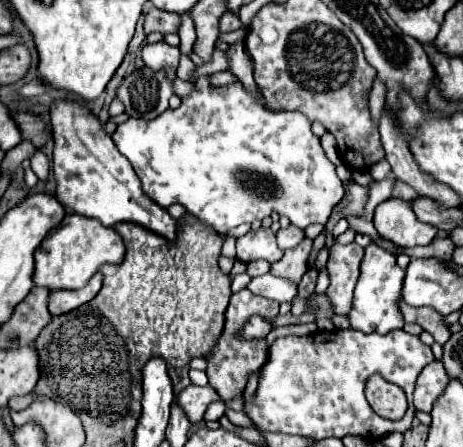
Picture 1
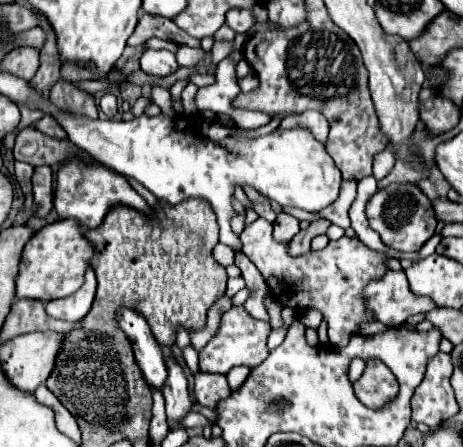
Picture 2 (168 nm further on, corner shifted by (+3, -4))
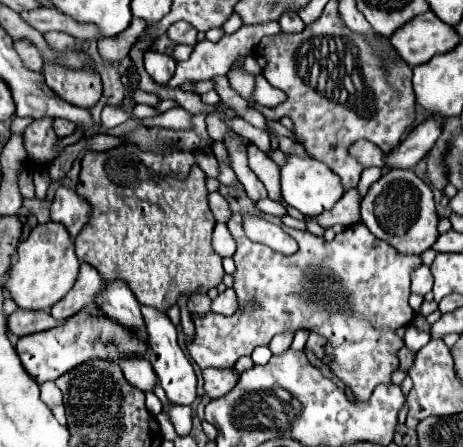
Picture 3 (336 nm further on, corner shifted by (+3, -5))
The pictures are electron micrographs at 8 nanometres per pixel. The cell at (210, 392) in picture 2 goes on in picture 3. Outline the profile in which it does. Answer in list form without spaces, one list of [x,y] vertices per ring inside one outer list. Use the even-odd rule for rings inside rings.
[[[204,369],[204,391],[210,399],[226,395],[238,381],[238,373],[234,369]]]

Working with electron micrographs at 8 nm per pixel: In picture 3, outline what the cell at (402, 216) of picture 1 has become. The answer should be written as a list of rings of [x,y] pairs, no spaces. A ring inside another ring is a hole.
[[[390,169],[366,193],[360,203],[362,223],[382,241],[390,243],[400,253],[420,255],[430,249],[438,237],[438,215],[434,207],[432,189],[408,169]]]

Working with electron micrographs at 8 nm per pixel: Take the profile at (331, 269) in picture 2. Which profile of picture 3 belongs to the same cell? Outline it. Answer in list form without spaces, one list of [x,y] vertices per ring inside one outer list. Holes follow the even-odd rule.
[[[220,185],[220,193],[232,209],[228,229],[238,245],[234,253],[234,291],[240,309],[230,316],[192,315],[196,337],[188,345],[188,353],[194,363],[200,369],[230,369],[240,357],[252,355],[254,347],[268,345],[276,333],[306,329],[328,339],[326,353],[334,357],[330,369],[350,387],[356,401],[368,401],[378,385],[390,385],[392,373],[398,369],[396,353],[404,345],[396,329],[414,319],[414,311],[408,305],[410,271],[420,265],[420,257],[398,253],[392,245],[376,239],[362,223],[350,225],[332,241],[326,241],[310,231],[290,229],[278,217],[256,211],[254,201],[246,197],[242,185],[238,189]],[[246,215],[256,215],[280,225],[296,239],[300,249],[294,257],[286,257],[262,243],[250,241],[242,227]],[[358,319],[364,321],[364,339],[354,341],[352,327]]]

